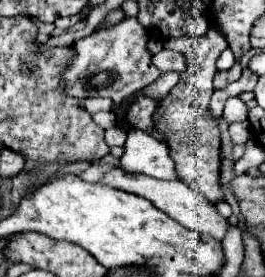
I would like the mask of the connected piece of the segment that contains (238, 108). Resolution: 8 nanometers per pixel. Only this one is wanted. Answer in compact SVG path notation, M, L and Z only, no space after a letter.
M232 97L226 101L222 116L229 123L244 121L248 118L248 108L238 97Z

